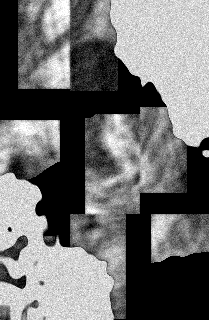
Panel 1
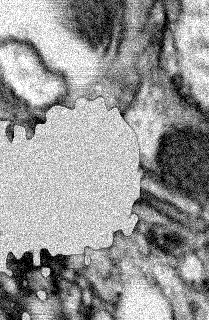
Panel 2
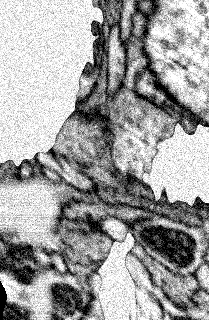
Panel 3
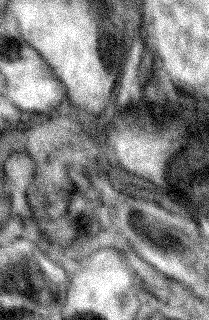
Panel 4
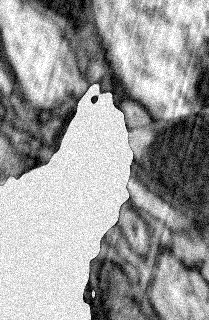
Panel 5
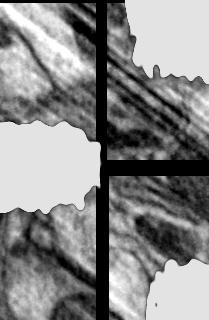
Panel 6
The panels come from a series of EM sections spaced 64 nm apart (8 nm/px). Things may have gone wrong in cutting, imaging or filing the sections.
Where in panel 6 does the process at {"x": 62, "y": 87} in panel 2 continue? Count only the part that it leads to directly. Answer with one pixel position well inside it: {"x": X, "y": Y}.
{"x": 17, "y": 73}

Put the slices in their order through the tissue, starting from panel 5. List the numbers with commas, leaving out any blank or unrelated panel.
5, 1, 4, 6, 3, 2

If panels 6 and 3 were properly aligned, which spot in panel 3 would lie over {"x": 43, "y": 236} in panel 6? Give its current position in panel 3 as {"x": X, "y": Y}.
{"x": 140, "y": 83}

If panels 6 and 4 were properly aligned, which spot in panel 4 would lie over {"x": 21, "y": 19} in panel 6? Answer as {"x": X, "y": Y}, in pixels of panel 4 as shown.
{"x": 38, "y": 36}

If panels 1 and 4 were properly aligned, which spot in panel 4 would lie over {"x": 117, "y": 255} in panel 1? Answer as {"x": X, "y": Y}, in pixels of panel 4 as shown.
{"x": 41, "y": 146}

